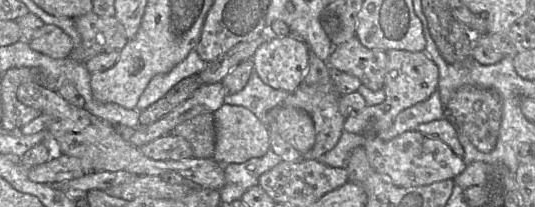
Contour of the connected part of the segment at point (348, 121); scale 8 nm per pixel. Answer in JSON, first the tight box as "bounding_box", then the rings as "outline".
{"bounding_box":[343,50,439,137],"outline":[[[389,50],[387,68],[382,90],[385,99],[374,106],[366,106],[360,112],[345,119],[343,131],[365,137],[377,137],[377,134],[388,129],[396,116],[403,110],[428,99],[438,88],[439,71],[436,64],[425,53],[406,50]]]}

